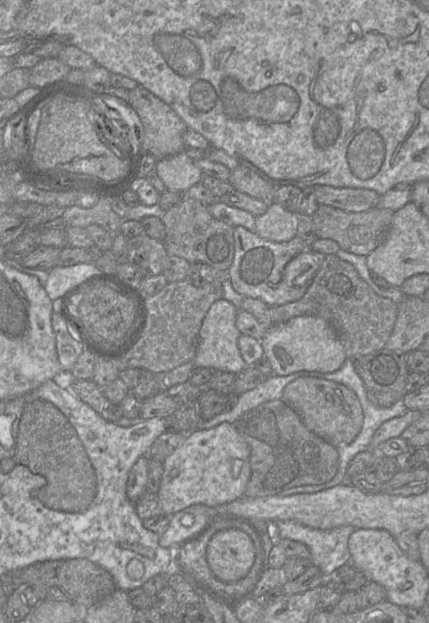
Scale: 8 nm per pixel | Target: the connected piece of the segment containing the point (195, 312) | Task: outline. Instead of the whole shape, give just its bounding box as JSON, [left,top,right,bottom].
[115,279,222,374]

